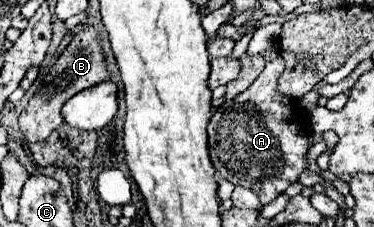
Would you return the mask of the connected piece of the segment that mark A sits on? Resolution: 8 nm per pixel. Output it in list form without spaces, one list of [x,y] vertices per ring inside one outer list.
[[[281,57],[267,63],[263,73],[247,91],[237,95],[233,101],[225,101],[213,113],[207,127],[209,157],[213,167],[219,169],[221,175],[233,185],[241,185],[257,193],[261,205],[271,203],[279,193],[297,181],[303,169],[307,169],[307,115],[295,107],[295,99],[275,91],[283,69],[285,63]]]

